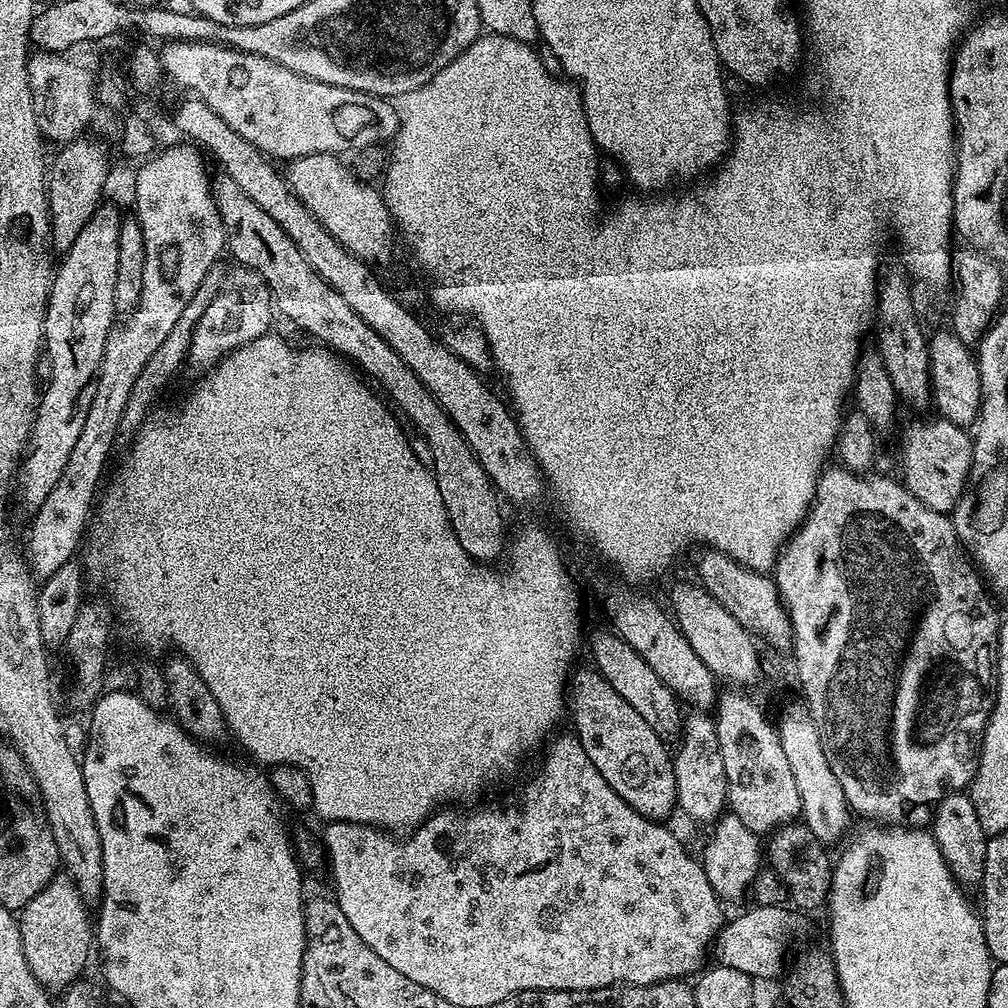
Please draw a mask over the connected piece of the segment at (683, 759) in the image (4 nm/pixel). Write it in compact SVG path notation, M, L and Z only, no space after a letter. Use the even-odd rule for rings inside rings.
M700 710L693 711L691 714L692 717L688 716L683 721L682 735L678 740L680 749L675 749L672 758L674 778L677 780L676 803L682 810L684 807L684 812L690 819L697 820L698 823L708 826L725 815L728 808L728 779L726 778L726 766L722 766L722 754L720 753L715 719Z

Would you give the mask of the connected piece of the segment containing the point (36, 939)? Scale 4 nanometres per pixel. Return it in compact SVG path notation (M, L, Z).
M57 874L53 880L49 882L48 885L44 887L41 892L36 894L34 898L30 898L28 905L18 912L18 923L20 925L20 937L22 938L22 954L26 954L26 966L30 966L30 974L34 974L34 978L41 986L47 988L49 993L60 994L63 993L65 988L71 988L73 984L77 983L81 979L80 976L84 972L84 967L88 964L88 955L93 955L94 952L94 920L90 915L88 917L89 905L86 903L83 896L81 896L80 891L76 889L76 883L73 882L72 877L67 874Z

